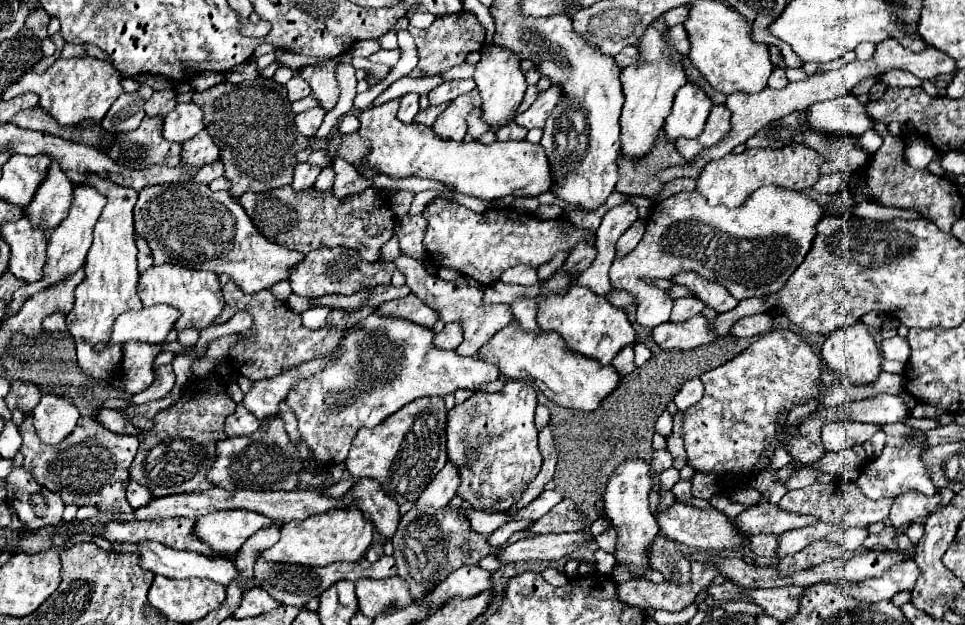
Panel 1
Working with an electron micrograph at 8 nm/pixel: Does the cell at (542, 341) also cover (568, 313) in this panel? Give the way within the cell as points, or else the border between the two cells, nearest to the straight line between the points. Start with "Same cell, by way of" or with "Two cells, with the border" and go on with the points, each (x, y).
Two cells, with the border (541, 329), (546, 332), (556, 332), (556, 334), (559, 334), (565, 345), (573, 353), (583, 354), (585, 357), (597, 360), (604, 366), (611, 365)

